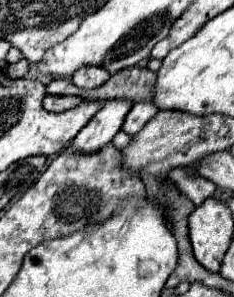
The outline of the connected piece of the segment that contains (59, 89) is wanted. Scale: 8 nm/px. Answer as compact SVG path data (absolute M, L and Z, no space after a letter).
M53 80L49 86L47 86L47 94L55 94L55 96L69 96L69 94L77 94L77 96L87 96L85 90L77 88L71 80Z

